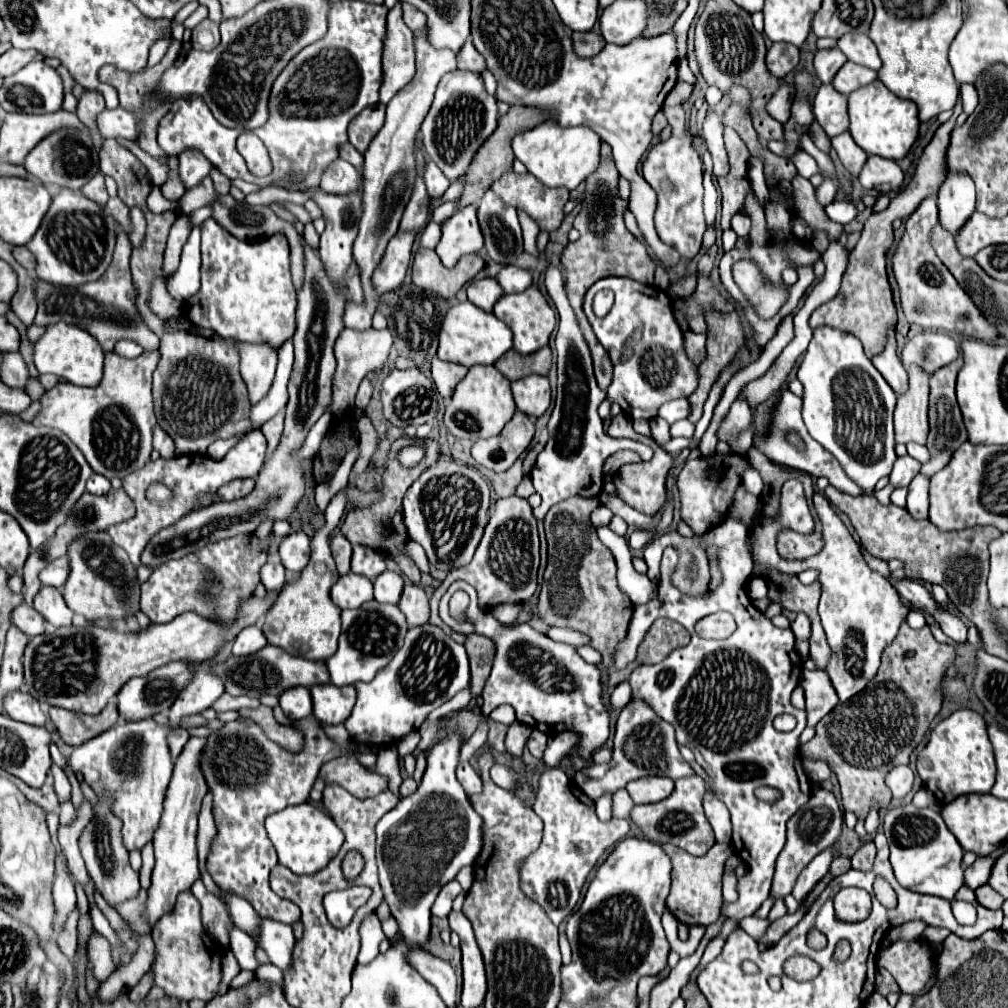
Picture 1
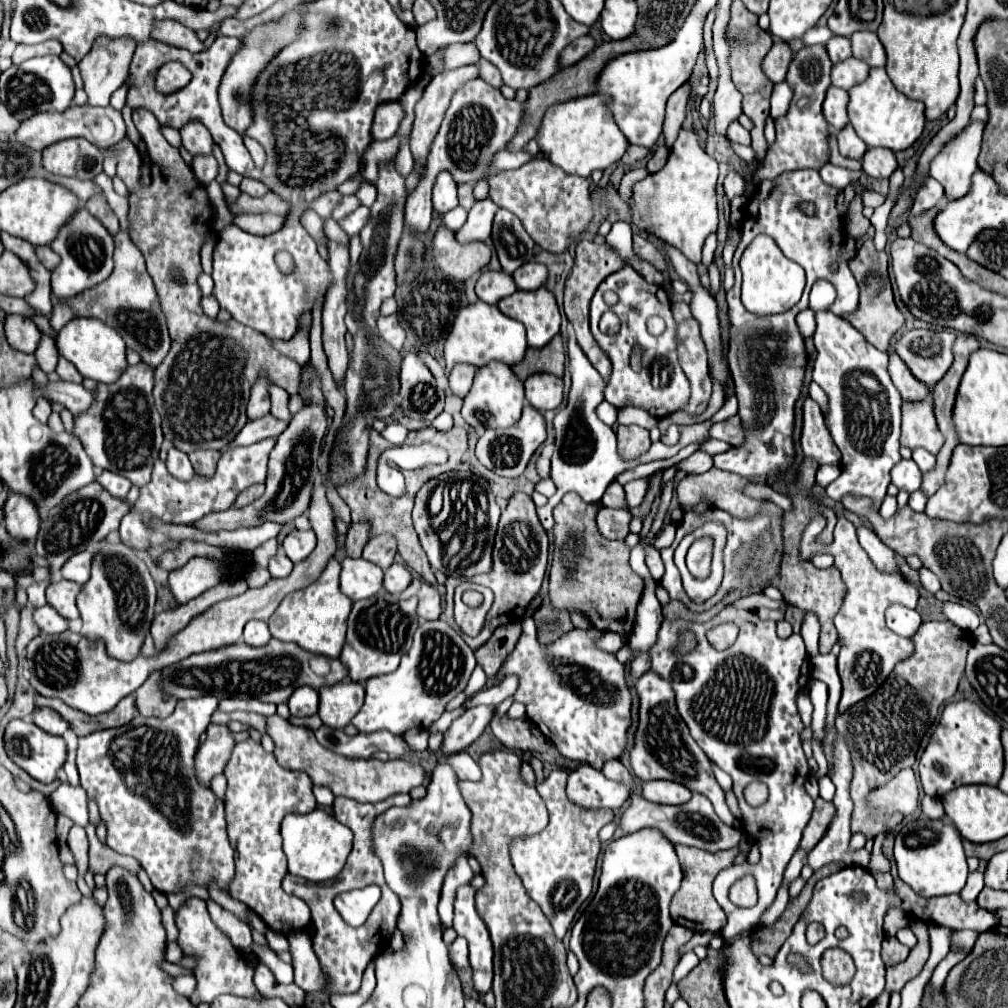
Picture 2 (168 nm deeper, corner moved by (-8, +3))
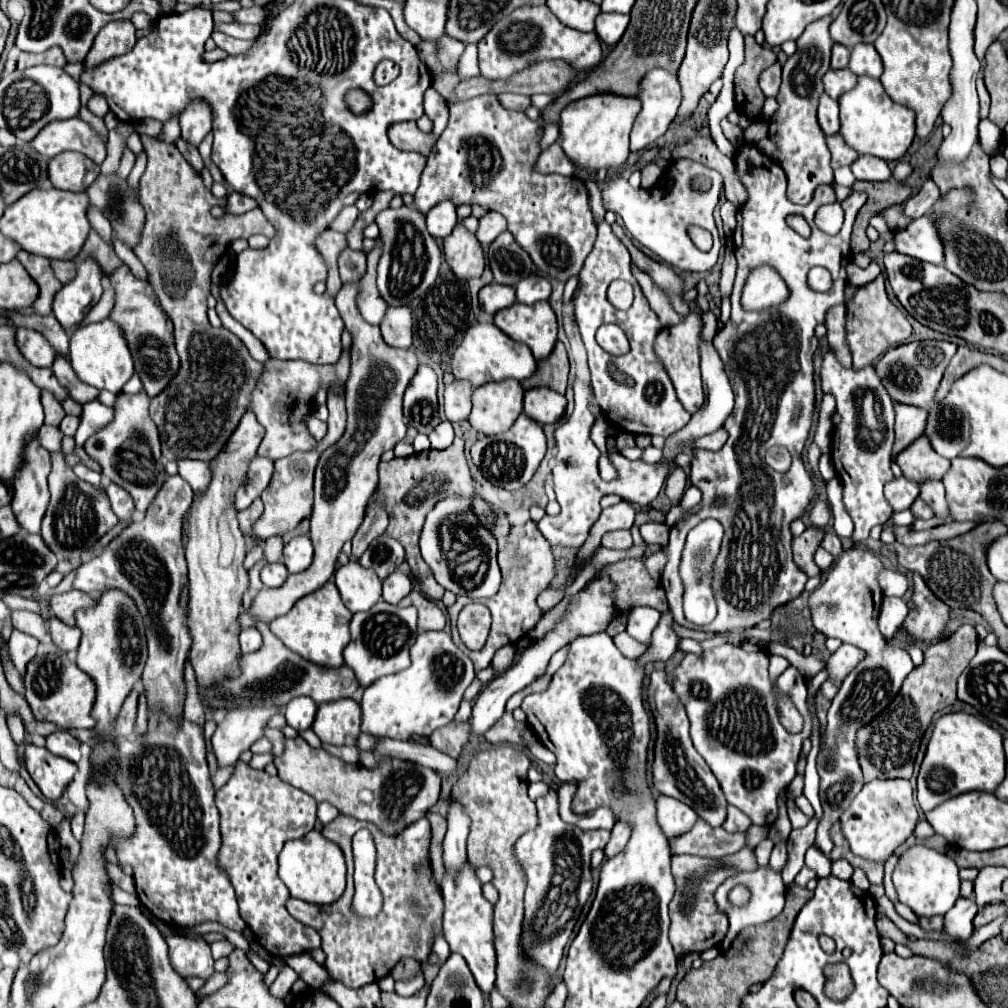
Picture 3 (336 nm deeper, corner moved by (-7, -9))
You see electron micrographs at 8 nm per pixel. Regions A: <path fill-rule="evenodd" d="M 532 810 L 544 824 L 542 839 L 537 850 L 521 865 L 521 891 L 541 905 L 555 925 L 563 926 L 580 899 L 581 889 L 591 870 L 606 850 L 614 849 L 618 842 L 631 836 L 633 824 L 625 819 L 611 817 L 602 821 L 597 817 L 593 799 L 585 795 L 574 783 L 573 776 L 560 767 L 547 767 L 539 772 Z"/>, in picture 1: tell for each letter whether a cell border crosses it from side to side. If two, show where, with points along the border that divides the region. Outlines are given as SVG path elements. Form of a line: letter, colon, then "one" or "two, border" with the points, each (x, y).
A: one

